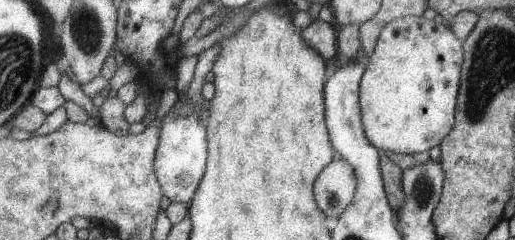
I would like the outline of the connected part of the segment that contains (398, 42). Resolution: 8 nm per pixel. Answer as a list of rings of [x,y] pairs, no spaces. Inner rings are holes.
[[[422,16],[393,20],[380,33],[373,53],[365,63],[359,100],[361,125],[369,145],[399,154],[427,152],[439,145],[452,130],[461,71],[461,42],[453,36],[449,25],[435,24],[433,19],[425,20]]]

